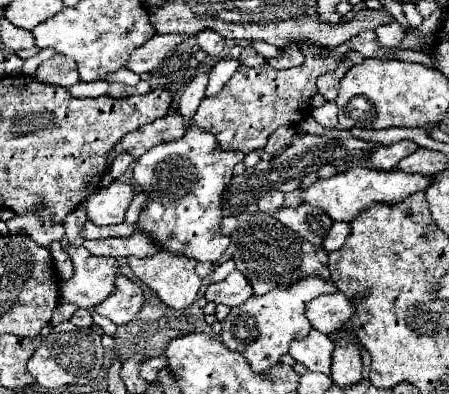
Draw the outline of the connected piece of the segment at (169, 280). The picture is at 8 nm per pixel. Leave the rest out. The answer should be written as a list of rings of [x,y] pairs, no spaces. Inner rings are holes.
[[[158,252],[158,254],[148,256],[148,258],[130,256],[128,258],[128,266],[138,276],[140,282],[144,282],[150,290],[154,290],[156,296],[164,304],[174,308],[174,310],[188,308],[196,300],[196,294],[198,294],[200,284],[202,284],[202,278],[194,272],[196,260],[194,258],[186,258],[186,256],[172,256],[170,252]]]

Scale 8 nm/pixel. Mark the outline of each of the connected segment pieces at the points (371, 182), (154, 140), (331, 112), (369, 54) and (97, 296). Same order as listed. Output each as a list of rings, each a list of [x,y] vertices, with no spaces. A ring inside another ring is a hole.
[[[350,168],[346,172],[340,172],[328,180],[316,180],[310,188],[302,190],[302,200],[322,208],[332,220],[352,222],[360,212],[368,210],[372,204],[400,204],[404,198],[412,196],[414,192],[428,190],[428,184],[432,184],[432,178],[420,176],[420,174],[408,174],[402,170],[372,170],[372,168]]]
[[[170,108],[166,116],[162,116],[154,122],[146,124],[144,128],[138,128],[136,132],[130,132],[128,136],[124,136],[124,140],[120,140],[120,144],[116,146],[116,150],[110,156],[114,158],[122,150],[126,150],[134,156],[142,156],[144,152],[148,152],[156,144],[180,140],[184,136],[184,132],[186,132],[184,118]]]
[[[324,102],[322,106],[312,108],[310,116],[318,124],[322,124],[324,128],[336,128],[336,124],[338,124],[338,110],[336,110],[336,104],[334,102]]]
[[[374,30],[362,32],[358,36],[354,36],[352,40],[348,40],[344,46],[338,46],[336,50],[330,50],[330,56],[338,58],[338,56],[344,56],[346,52],[350,52],[350,50],[360,52],[364,58],[374,58],[374,56],[382,54],[382,46],[380,46],[378,36],[376,36]]]
[[[68,246],[66,252],[74,264],[74,276],[60,282],[60,304],[90,308],[114,292],[114,276],[118,274],[116,260],[92,256],[86,248],[78,246]]]

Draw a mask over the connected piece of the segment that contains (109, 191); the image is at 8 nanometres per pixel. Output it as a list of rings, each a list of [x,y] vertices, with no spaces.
[[[112,182],[106,188],[96,190],[88,200],[84,200],[86,218],[92,220],[96,226],[104,224],[120,224],[124,222],[126,208],[134,198],[134,186],[124,182]]]

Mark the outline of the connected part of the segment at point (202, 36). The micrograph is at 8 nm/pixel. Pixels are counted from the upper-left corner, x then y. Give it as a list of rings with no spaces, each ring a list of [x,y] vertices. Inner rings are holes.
[[[198,32],[196,40],[198,40],[198,46],[212,58],[218,56],[224,48],[224,36],[220,36],[218,32]]]

